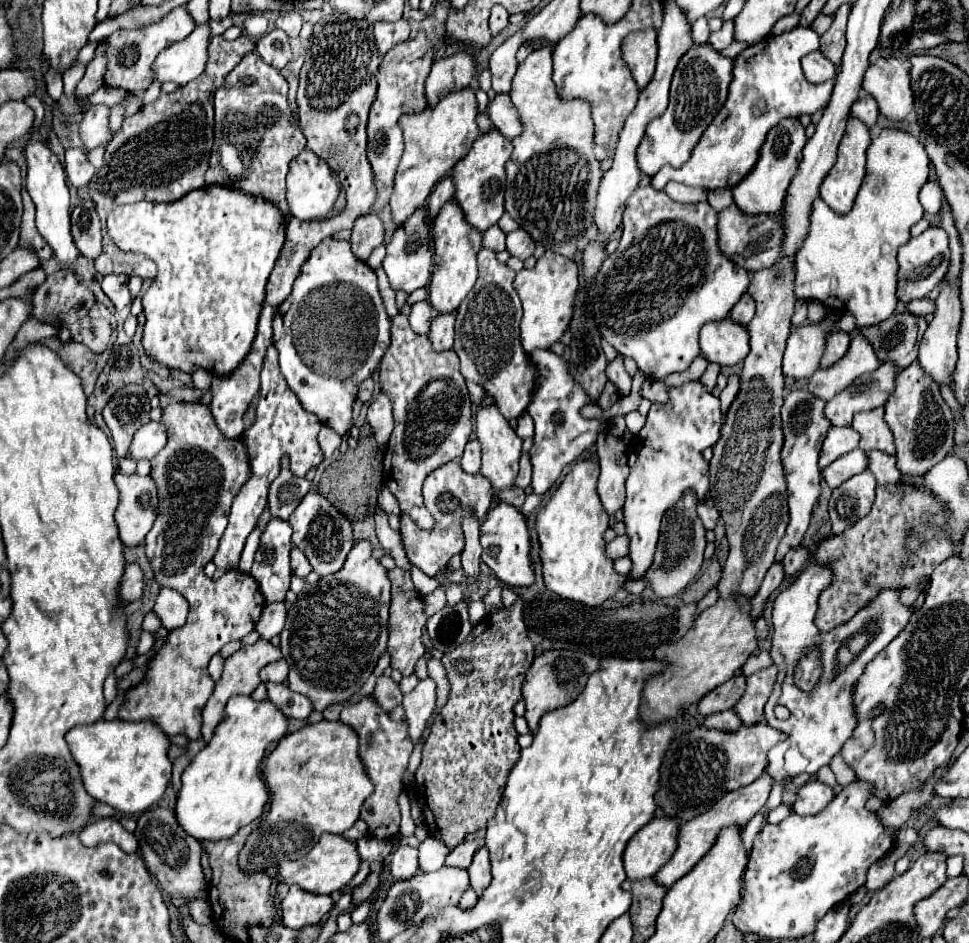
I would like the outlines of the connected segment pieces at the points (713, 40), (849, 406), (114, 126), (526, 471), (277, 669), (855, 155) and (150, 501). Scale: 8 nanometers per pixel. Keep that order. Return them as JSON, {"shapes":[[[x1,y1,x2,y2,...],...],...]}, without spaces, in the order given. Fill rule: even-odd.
{"shapes":[[[724,22,724,26,718,30,718,32,712,32,710,34,710,46,714,50,724,50,726,46,730,46,734,40,734,22]],[[892,362,878,366,878,370,868,372,866,376,858,376,854,384,844,388,844,392,838,392,834,400,826,402,826,420,830,420,832,426,850,426,856,412,884,406,892,394,894,378,896,366]],[[136,93,127,94,120,103,110,108,109,127,110,132,112,132,112,134,115,134,122,125,124,115,123,104,126,99,130,98,130,96,139,96,139,95]],[[524,454,520,458,520,470,518,470,518,476,514,480,514,486,528,488,530,486,530,478,532,478,532,464,530,464,530,456]],[[284,660,272,662,260,670,262,682,284,682,288,678,288,664]],[[850,116,848,124,846,124,846,132,842,136,842,142,838,146,838,160,832,166,832,170,828,172,822,186,820,186,820,198,832,210,836,210,840,214,848,212,854,206,856,194,858,194,860,184,864,180,864,174,866,174,866,150,868,150,870,142,872,142,870,140,870,130,866,128,866,124,862,124,862,120,858,120,856,116]],[[116,472,114,482,120,492,120,504,116,508,120,540,130,548,140,546,156,518,158,498,154,480,150,476,126,476,122,472]]]}

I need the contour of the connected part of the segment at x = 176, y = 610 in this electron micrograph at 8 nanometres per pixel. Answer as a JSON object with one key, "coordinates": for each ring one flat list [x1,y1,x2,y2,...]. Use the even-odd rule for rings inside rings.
{"coordinates":[[162,588,152,612,160,618,160,622,166,630,172,630,172,628,180,628,186,622,188,604,182,594,178,594,170,588]]}

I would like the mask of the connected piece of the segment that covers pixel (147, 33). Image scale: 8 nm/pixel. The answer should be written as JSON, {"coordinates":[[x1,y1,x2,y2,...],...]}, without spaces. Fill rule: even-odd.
{"coordinates":[[184,6,174,8,170,14,164,16,162,22,144,26,140,30,118,30,106,38,106,52,108,52,108,70,104,82,114,88,122,88,126,92,144,92,152,82,152,64,158,54,174,42,184,40,194,30,194,20]]}

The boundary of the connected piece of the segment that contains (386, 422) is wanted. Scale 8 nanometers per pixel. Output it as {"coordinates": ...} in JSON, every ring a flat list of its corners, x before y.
{"coordinates":[[380,392,378,398,368,406,368,414,366,414,366,422,372,428,372,434,376,438,376,444,380,448,380,452,386,448,388,438,392,434,394,428,394,420,392,420,392,404,390,398]]}

